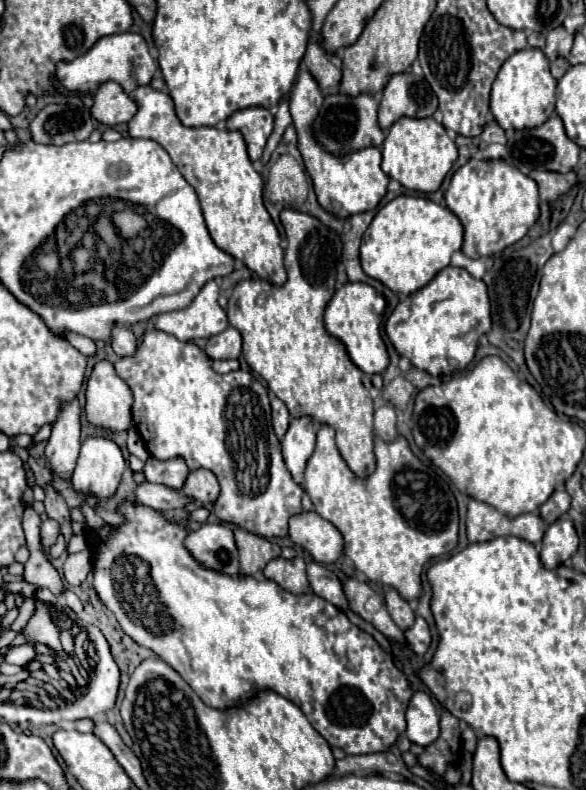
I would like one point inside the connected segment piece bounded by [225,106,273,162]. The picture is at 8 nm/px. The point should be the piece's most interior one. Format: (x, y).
(256, 123)

